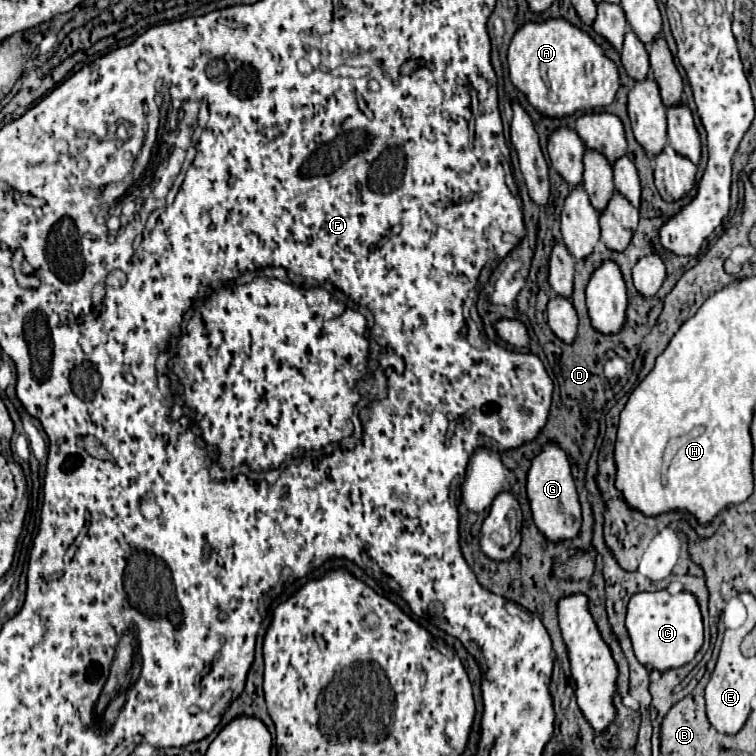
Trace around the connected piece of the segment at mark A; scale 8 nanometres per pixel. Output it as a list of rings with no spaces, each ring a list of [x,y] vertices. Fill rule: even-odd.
[[[549,18],[543,22],[525,22],[513,36],[509,52],[509,72],[511,72],[511,82],[515,88],[519,88],[531,106],[545,114],[545,116],[569,116],[577,110],[589,112],[599,106],[607,106],[615,100],[615,94],[619,90],[619,70],[611,58],[605,56],[603,48],[583,30],[567,22],[565,18]]]

